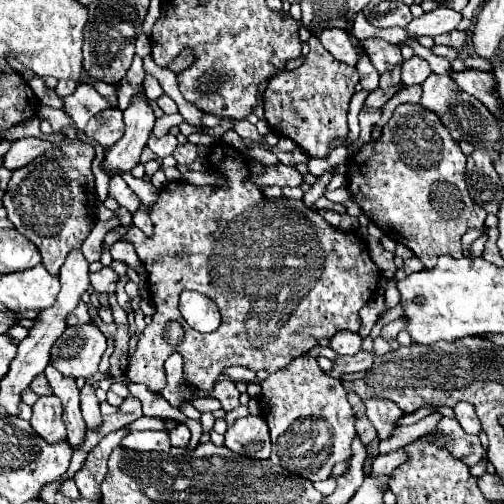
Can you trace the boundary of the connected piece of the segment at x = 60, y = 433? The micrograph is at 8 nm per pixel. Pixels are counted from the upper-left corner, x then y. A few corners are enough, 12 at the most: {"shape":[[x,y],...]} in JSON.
{"shape":[[55,395],[39,397],[31,425],[49,443],[67,439],[63,407]]}

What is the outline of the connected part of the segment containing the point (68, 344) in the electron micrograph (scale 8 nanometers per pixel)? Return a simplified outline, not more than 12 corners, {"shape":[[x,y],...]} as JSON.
{"shape":[[93,323],[67,327],[51,363],[65,377],[97,373],[107,339]]}

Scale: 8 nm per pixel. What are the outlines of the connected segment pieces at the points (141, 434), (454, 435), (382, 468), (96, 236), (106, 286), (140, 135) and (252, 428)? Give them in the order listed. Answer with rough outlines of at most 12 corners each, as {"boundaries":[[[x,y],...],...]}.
{"boundaries":[[[133,431],[121,445],[135,451],[169,451],[167,431]],[[441,417],[435,445],[473,467],[487,459],[477,435],[467,435],[457,419]],[[405,449],[375,457],[371,473],[375,479],[391,475],[407,461]],[[117,217],[97,221],[81,245],[87,261],[99,261],[101,243],[109,229],[119,227]],[[111,267],[91,273],[97,293],[113,295],[119,275]],[[139,95],[123,117],[125,135],[105,153],[103,171],[129,173],[155,125]],[[247,415],[225,431],[225,447],[269,459],[271,439],[263,417]]]}

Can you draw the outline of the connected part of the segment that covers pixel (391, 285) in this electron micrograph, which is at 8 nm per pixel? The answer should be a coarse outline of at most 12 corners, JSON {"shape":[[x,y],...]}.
{"shape":[[395,278],[386,279],[385,300],[388,310],[400,302]]}

